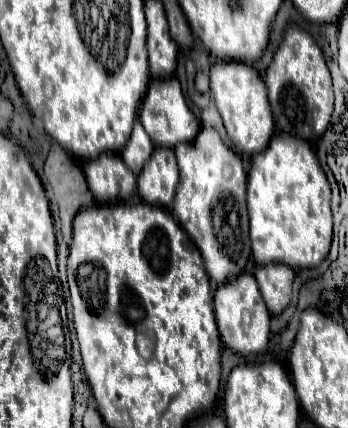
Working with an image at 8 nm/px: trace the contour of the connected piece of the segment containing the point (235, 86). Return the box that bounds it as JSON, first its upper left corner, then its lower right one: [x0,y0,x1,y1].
[211,62,273,154]

